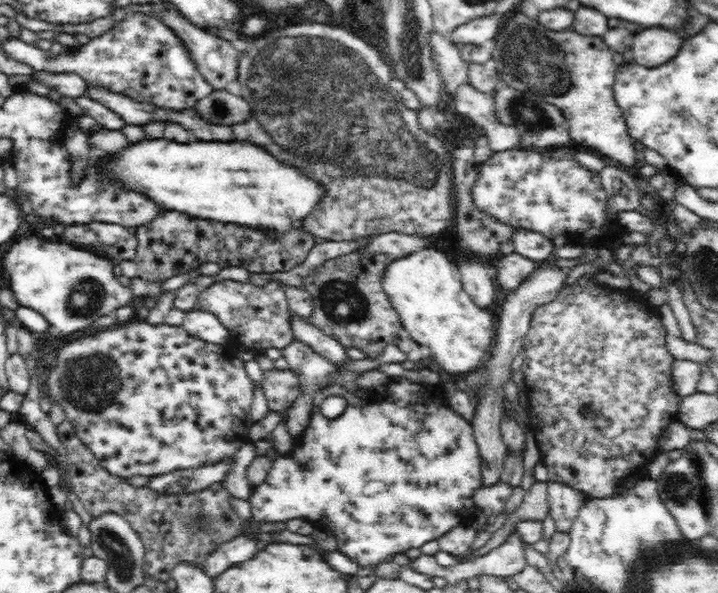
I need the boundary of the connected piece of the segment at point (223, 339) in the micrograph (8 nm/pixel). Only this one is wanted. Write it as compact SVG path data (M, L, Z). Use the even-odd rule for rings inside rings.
M205 310L186 311L182 326L190 333L218 345L225 345L231 336L230 331L218 320L218 317Z

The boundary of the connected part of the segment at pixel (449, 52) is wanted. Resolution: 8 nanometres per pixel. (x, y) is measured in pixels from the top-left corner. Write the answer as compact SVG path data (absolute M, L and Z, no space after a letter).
M440 32L434 34L430 40L430 50L433 52L434 62L437 64L440 79L448 94L448 99L458 92L460 86L469 84L468 60L463 57L462 50L449 37Z

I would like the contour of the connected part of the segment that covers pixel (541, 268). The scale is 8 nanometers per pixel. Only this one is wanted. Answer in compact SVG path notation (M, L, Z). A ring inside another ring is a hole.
M537 262L536 270L528 275L528 278L525 278L524 282L516 290L511 290L501 299L496 310L498 323L494 344L489 350L489 356L485 360L483 367L463 375L463 379L471 392L476 391L475 413L471 425L473 426L473 435L477 440L482 459L482 487L496 484L498 480L501 480L502 470L504 470L507 446L504 444L501 435L502 404L505 398L503 386L510 378L512 360L520 352L520 348L523 347L522 339L526 337L526 332L530 328L534 308L554 300L558 296L558 292L567 285L566 278L568 278L568 275L558 266Z

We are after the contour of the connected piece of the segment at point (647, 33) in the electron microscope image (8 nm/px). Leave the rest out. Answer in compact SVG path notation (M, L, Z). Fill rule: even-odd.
M646 28L631 40L634 62L654 68L672 60L682 48L682 38L664 28Z

